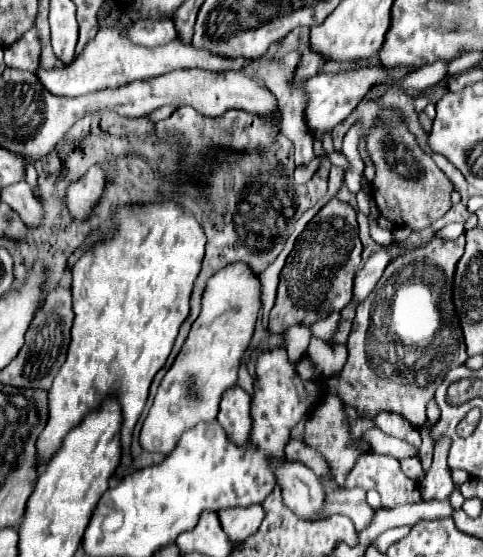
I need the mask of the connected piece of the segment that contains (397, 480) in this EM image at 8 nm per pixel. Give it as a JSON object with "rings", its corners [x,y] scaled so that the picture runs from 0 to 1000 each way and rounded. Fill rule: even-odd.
{"rings":[[[774,811],[747,815],[731,838],[731,844],[714,858],[714,876],[776,876],[789,887],[793,912],[818,912],[830,905],[859,905],[872,901],[872,880],[867,869],[847,862],[826,838],[826,828],[799,817]]]}

